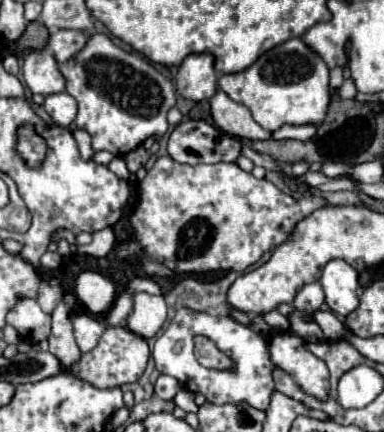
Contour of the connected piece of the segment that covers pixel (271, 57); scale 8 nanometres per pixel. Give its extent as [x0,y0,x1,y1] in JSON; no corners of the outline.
[220,38,330,130]

